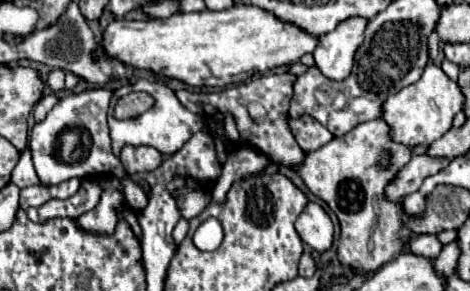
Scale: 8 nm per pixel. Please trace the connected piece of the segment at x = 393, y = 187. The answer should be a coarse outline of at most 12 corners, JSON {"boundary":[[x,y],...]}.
{"boundary":[[413,157],[387,185],[387,199],[411,195],[451,159]]}

